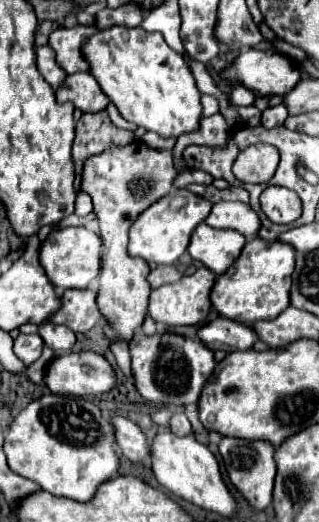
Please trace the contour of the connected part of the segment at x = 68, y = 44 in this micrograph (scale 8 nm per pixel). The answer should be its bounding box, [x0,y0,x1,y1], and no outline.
[49,26,97,74]

